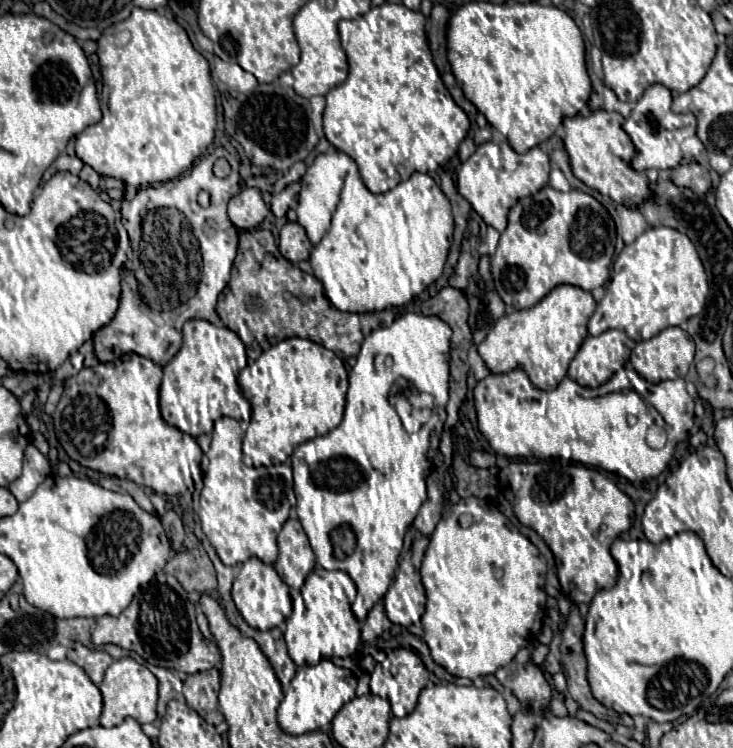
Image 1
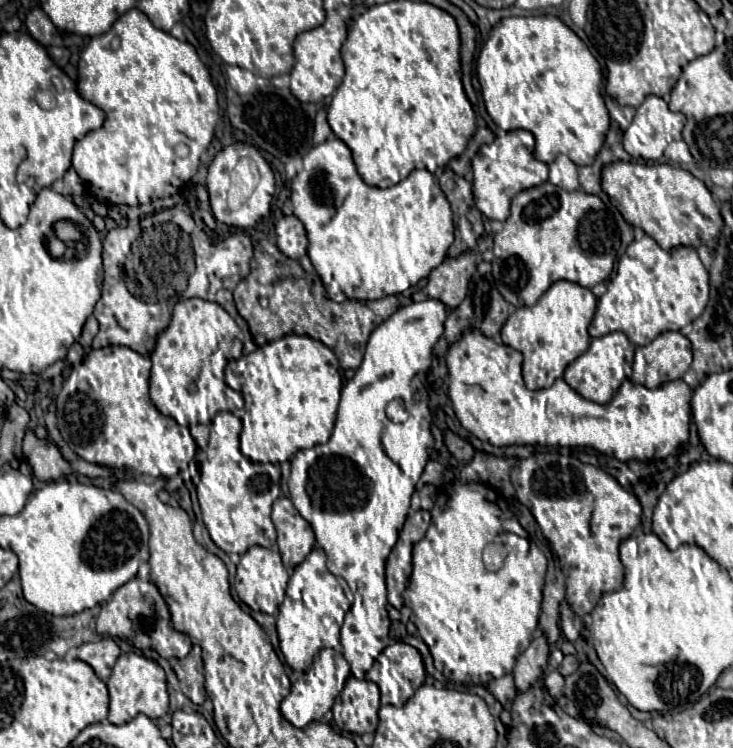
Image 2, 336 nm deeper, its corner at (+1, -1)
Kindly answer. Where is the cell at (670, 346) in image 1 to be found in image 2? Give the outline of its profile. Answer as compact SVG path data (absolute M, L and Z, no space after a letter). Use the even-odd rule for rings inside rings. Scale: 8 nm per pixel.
M666 331L652 343L636 349L632 381L654 389L662 383L682 379L690 363L690 341L680 331Z

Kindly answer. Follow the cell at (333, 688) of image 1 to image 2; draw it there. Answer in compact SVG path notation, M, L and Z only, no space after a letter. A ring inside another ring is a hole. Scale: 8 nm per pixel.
M322 649L314 658L314 665L310 671L306 671L294 685L290 695L282 701L280 711L282 715L294 725L294 727L306 727L312 721L322 719L334 705L334 699L340 695L340 691L344 689L346 679L350 677L350 667L346 663L346 659L342 657L342 653L334 651L334 649Z

